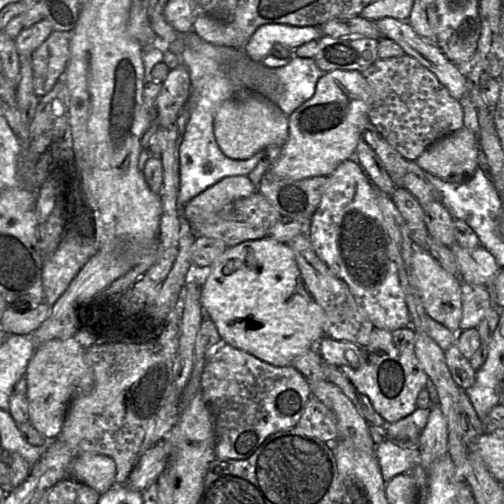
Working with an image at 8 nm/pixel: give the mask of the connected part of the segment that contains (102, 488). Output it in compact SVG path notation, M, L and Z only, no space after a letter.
M82 453L71 463L68 476L103 495L114 486L116 464L106 455Z

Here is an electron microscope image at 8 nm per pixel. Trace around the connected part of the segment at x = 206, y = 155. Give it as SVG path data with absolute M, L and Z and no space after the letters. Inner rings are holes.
M194 31L186 38L187 47L180 58L190 74L191 94L188 99L189 120L184 138L180 146L180 191L179 200L182 204L204 192L221 179L228 176L248 175L257 164L267 157L271 166L280 157L283 146L271 145L265 150L257 152L246 160L237 160L226 156L219 147L214 131L214 119L221 104L231 95L231 85L219 64L213 61L213 52L221 45L212 44L203 40Z

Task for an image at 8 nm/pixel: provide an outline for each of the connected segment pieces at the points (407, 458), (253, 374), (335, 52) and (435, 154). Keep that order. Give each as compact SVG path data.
M388 438L376 445L375 455L385 483L398 474L408 473L420 466L418 449L401 448Z
M222 342L207 360L201 393L215 425L218 460L247 459L271 435L298 426L309 398L309 382L327 380L317 349L300 355L292 365L276 367Z
M323 36L314 59L324 72L348 70L361 73L379 58L378 44L378 39L364 36Z
M464 127L427 148L416 163L426 172L452 183L463 183L479 168L477 133Z

